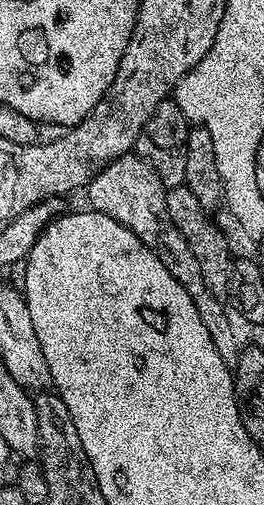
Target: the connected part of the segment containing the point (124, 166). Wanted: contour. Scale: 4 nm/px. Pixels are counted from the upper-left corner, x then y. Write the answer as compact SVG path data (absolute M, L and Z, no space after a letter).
M127 154L105 164L94 175L88 185L89 207L93 211L103 212L104 215L114 216L116 222L128 226L141 240L145 240L148 247L154 249L160 262L168 266L168 274L172 274L172 278L176 278L176 282L180 282L180 286L188 290L192 302L196 302L196 310L200 310L200 318L204 318L204 326L208 326L208 334L212 334L212 342L216 350L220 350L220 358L224 358L226 364L237 365L240 343L238 344L238 336L234 333L234 324L230 321L225 306L217 300L219 297L206 289L206 276L202 273L203 261L195 254L184 234L176 230L166 209L167 191L166 185L145 158L137 154Z

